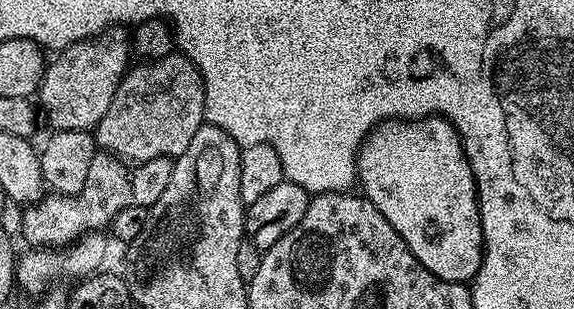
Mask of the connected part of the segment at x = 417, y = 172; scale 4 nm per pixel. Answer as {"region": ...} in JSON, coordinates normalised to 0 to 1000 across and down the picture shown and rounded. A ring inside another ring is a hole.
{"region":[[[733,379],[721,392],[664,392],[639,437],[639,453],[625,472],[625,502],[622,511],[622,586],[629,602],[631,621],[641,650],[650,657],[650,670],[657,670],[657,683],[664,683],[664,696],[671,696],[671,709],[678,709],[678,735],[685,735],[685,748],[692,748],[692,761],[699,761],[699,773],[706,786],[706,799],[713,799],[713,812],[733,851],[733,864],[740,864],[753,890],[765,896],[772,909],[796,909],[801,916],[819,916],[826,909],[834,883],[834,871],[841,861],[841,725],[838,722],[838,696],[834,693],[834,634],[831,631],[831,605],[824,579],[824,553],[817,515],[807,485],[807,453],[800,443],[800,427],[793,421],[791,405],[784,405],[774,379]]]}

